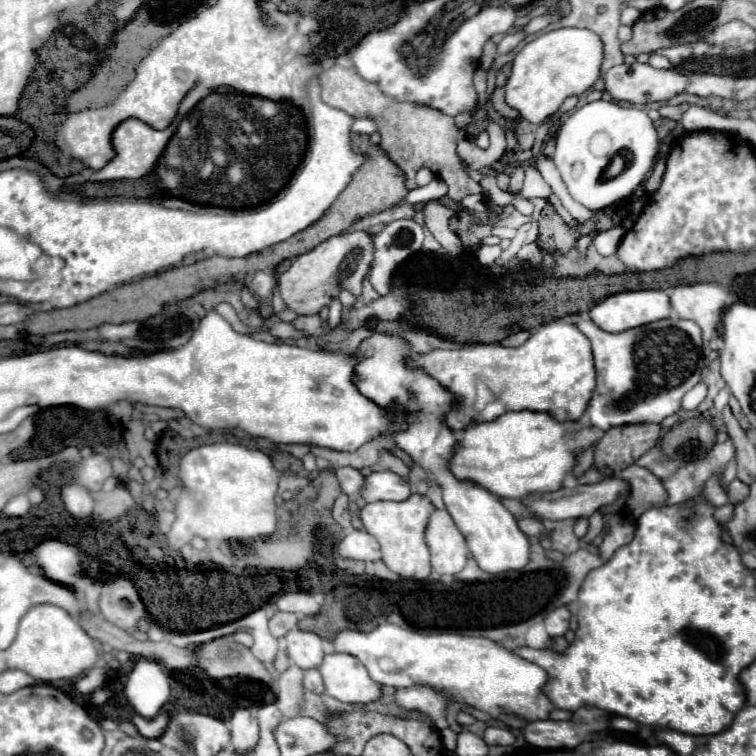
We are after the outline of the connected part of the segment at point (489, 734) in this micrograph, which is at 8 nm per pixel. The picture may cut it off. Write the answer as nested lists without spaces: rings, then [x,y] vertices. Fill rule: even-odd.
[[[489,726],[483,734],[487,744],[499,744],[499,746],[509,746],[515,742],[515,736],[511,734],[511,730],[501,728],[501,726]]]

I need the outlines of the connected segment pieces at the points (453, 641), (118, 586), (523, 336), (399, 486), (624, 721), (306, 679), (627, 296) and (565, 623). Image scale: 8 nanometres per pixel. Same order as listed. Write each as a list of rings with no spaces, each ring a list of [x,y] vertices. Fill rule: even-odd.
[[[379,624],[369,632],[341,630],[328,641],[327,648],[328,654],[355,656],[377,684],[393,688],[411,684],[435,686],[453,702],[465,702],[473,708],[485,710],[491,718],[497,718],[499,714],[519,714],[527,722],[535,722],[547,720],[553,710],[553,704],[541,692],[541,686],[547,682],[547,672],[487,638],[455,632],[419,634],[411,628]]]
[[[117,578],[105,584],[99,606],[101,616],[123,630],[133,630],[145,616],[145,606],[129,578]]]
[[[519,330],[519,332],[511,334],[511,336],[507,336],[505,340],[501,340],[501,344],[503,344],[503,346],[521,346],[529,336],[531,336],[529,330]]]
[[[371,472],[365,476],[365,484],[361,488],[361,498],[365,502],[379,500],[403,500],[409,498],[411,490],[407,482],[395,472]]]
[[[615,716],[609,720],[609,726],[613,730],[621,730],[621,732],[635,732],[637,730],[637,724],[629,718],[623,718],[623,716]]]
[[[305,670],[303,672],[303,686],[315,694],[323,694],[323,680],[319,678],[317,670]]]
[[[629,290],[611,294],[589,310],[591,320],[607,332],[623,332],[671,316],[665,290]]]
[[[561,606],[561,608],[555,608],[555,610],[551,610],[551,614],[547,614],[547,618],[545,618],[545,628],[547,628],[547,634],[551,636],[551,638],[555,638],[555,636],[563,636],[565,632],[567,632],[567,628],[569,628],[569,608],[567,606]]]

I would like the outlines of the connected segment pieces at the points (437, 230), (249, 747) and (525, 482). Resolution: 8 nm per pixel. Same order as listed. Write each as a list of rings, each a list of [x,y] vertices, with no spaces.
[[[431,202],[425,206],[425,226],[431,230],[431,234],[441,242],[441,244],[447,244],[449,240],[449,218],[453,216],[455,212],[449,210],[447,206],[443,204],[437,204],[437,202]]]
[[[235,708],[227,724],[231,730],[231,746],[235,750],[253,752],[259,742],[259,724],[257,718],[251,716],[249,708]]]
[[[531,410],[505,412],[491,422],[471,422],[459,434],[447,468],[457,480],[473,482],[473,484],[489,490],[491,494],[495,494],[499,498],[521,500],[527,494],[537,494],[537,492],[541,494],[541,492],[559,490],[563,486],[563,480],[571,474],[571,470],[575,466],[575,456],[581,450],[593,446],[595,442],[597,442],[597,436],[593,434],[591,426],[583,426],[581,422],[573,422],[573,426],[567,428],[543,412],[531,412]]]

